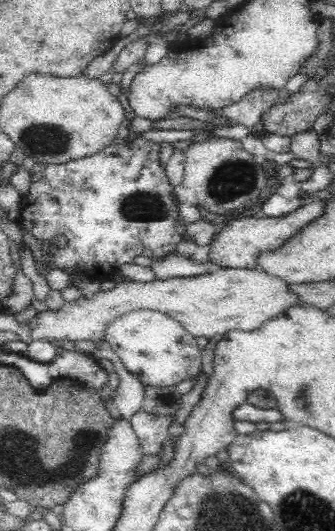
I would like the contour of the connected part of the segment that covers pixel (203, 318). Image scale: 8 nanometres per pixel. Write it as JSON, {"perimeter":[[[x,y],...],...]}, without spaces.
{"perimeter":[[[255,267],[227,268],[200,276],[166,278],[153,281],[118,282],[115,288],[87,298],[70,302],[61,311],[46,311],[30,320],[33,340],[67,339],[100,341],[106,322],[130,310],[154,308],[169,313],[192,336],[222,336],[229,330],[250,332],[260,328],[267,320],[278,316],[291,305],[299,304],[295,286],[280,276],[263,272]]]}

